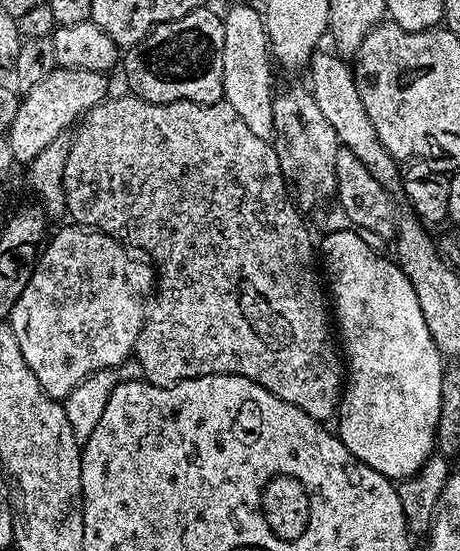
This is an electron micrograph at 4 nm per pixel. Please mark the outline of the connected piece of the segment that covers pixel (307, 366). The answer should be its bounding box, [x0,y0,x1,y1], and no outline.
[63,96,346,424]

